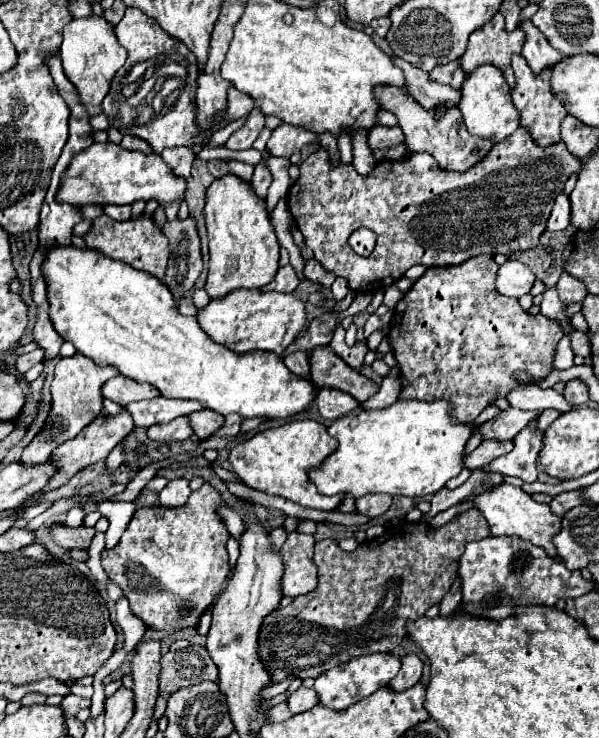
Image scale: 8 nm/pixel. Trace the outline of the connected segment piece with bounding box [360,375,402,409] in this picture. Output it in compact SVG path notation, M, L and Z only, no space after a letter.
M394 375L394 377L386 377L386 379L382 381L380 391L378 391L374 397L370 397L368 401L360 403L360 407L364 407L364 409L388 407L388 405L392 405L392 403L398 399L400 389L402 389L402 383L400 383L400 377L398 377L398 375Z

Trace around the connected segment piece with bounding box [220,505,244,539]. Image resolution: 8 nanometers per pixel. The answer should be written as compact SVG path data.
M222 505L222 507L220 507L220 519L222 519L224 527L228 529L228 533L230 533L232 537L240 539L240 533L242 533L240 529L244 527L244 525L242 525L242 519L240 519L240 515L238 515L236 511L232 511L230 507Z

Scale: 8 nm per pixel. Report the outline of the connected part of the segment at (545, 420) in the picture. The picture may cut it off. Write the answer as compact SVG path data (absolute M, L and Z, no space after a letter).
M546 409L542 415L540 415L540 419L538 419L538 423L536 423L536 427L538 427L538 431L540 433L544 433L546 431L546 427L558 417L560 413L558 411L554 411L554 409Z

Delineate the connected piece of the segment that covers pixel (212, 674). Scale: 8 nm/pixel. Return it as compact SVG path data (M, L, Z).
M188 645L184 651L168 651L160 659L160 695L156 701L154 721L160 721L166 711L168 695L176 693L178 689L192 687L204 681L216 681L218 671L212 663L206 647Z

